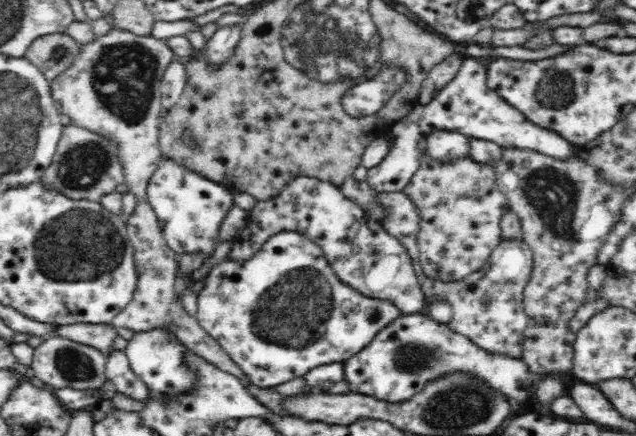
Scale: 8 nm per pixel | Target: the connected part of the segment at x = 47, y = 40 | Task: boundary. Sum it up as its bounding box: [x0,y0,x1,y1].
[24,33,81,81]

